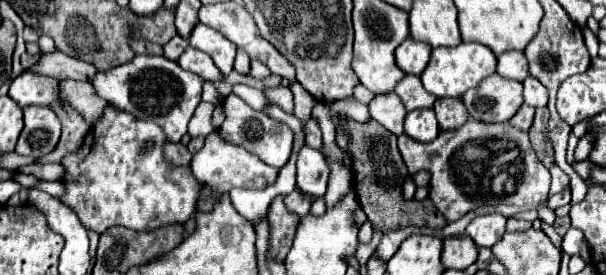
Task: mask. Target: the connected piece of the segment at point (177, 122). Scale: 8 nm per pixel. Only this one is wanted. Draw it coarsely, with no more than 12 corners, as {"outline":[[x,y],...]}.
{"outline":[[165,56],[97,72],[99,98],[179,142],[203,80]]}

